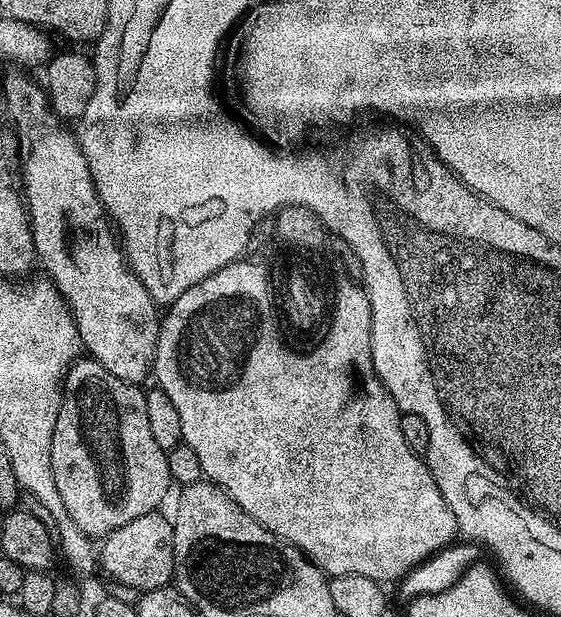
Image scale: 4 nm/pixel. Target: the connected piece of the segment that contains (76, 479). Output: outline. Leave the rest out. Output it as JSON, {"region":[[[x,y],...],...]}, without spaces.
{"region":[[[91,358],[77,359],[64,375],[58,422],[54,426],[54,442],[50,446],[50,466],[54,470],[54,486],[58,486],[58,494],[62,498],[62,506],[66,506],[70,518],[74,518],[74,526],[82,530],[85,536],[103,538],[109,536],[118,526],[126,526],[126,522],[134,522],[134,518],[142,518],[142,514],[150,514],[161,507],[168,487],[173,487],[174,481],[168,465],[168,454],[165,448],[154,442],[154,434],[150,430],[150,418],[146,418],[146,398],[144,392],[137,385],[127,384],[122,378],[114,378],[110,370],[102,367],[97,360]]]}

